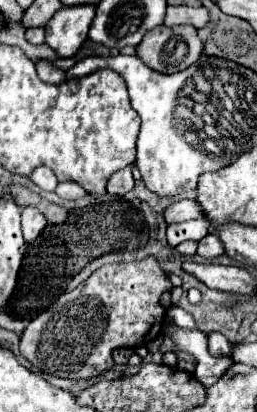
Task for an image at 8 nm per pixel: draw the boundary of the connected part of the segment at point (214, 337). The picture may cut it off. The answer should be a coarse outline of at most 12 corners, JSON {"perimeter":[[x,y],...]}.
{"perimeter":[[222,333],[208,335],[214,357],[230,357],[232,343]]}

